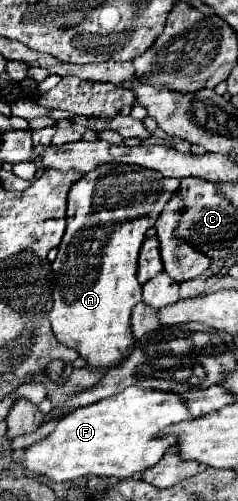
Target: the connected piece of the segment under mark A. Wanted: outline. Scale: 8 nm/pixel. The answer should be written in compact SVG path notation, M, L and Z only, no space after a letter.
M98 165L96 169L84 173L80 177L80 181L74 181L72 183L72 189L68 189L68 209L66 209L66 233L62 237L62 243L58 245L58 257L56 261L52 263L52 271L54 271L54 289L52 289L52 299L54 299L54 307L49 313L49 320L51 323L52 331L60 343L64 343L66 347L72 347L76 349L86 361L88 361L88 367L90 369L96 369L96 367L112 367L116 365L122 357L124 357L124 349L128 349L130 345L136 343L136 339L132 337L132 331L130 331L130 311L136 303L140 303L142 299L142 285L140 281L136 279L136 261L138 261L138 251L140 251L140 245L144 241L144 233L148 227L154 225L156 217L160 215L160 211L164 209L170 193L174 189L180 187L180 181L178 179L168 179L164 177L162 173L158 171L152 171L152 169L146 169L146 167L138 167L138 165Z

